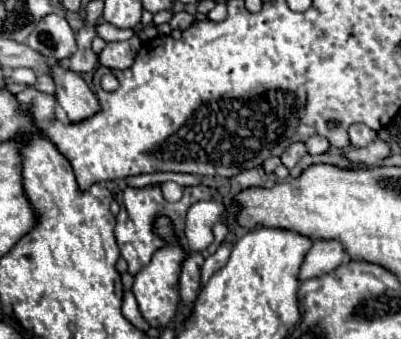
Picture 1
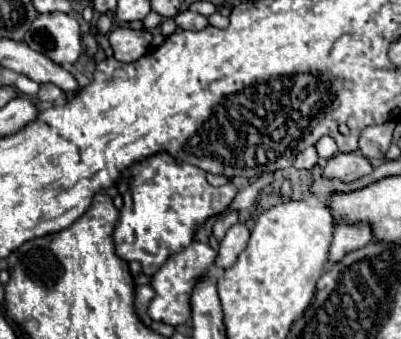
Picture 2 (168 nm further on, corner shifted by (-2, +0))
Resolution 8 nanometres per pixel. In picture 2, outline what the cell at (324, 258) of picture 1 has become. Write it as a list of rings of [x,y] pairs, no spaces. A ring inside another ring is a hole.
[[[339,223],[335,227],[335,237],[329,251],[329,263],[341,261],[347,253],[357,251],[373,241],[373,231],[369,223]]]

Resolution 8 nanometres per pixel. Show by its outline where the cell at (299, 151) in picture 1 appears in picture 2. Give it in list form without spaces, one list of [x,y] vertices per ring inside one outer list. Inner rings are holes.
[[[307,147],[305,151],[301,151],[297,157],[295,157],[295,167],[297,169],[307,169],[307,171],[311,171],[315,165],[319,163],[319,155],[317,155],[317,151],[315,151],[315,147]]]

